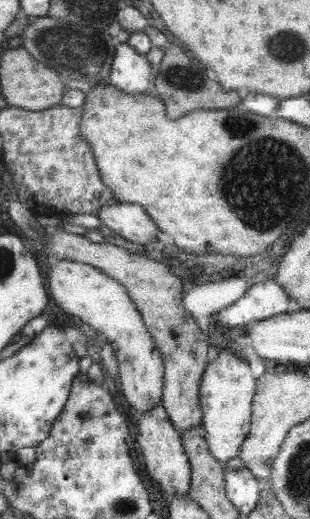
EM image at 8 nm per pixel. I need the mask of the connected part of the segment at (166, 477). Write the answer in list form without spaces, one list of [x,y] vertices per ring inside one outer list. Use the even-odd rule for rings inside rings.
[[[156,405],[146,413],[138,414],[138,436],[136,444],[140,446],[140,454],[144,460],[146,474],[160,486],[160,489],[171,495],[187,494],[191,484],[190,460],[183,447],[182,435],[172,427],[167,411]]]

